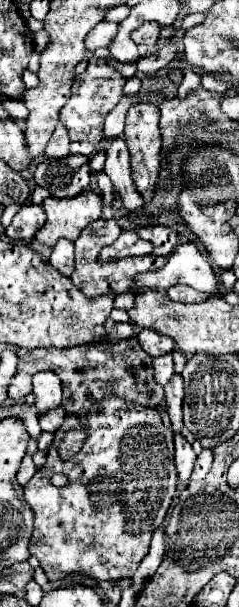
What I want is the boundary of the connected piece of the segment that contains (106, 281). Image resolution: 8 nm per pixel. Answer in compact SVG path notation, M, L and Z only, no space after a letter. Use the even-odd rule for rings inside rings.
M93 221L87 229L83 229L81 237L75 241L75 255L77 255L77 263L75 263L75 271L71 275L71 281L75 283L75 287L79 287L87 297L95 297L95 295L103 295L103 293L125 293L133 289L133 277L137 273L143 271L155 271L161 269L167 263L167 257L155 257L155 255L143 255L143 257L129 257L129 259L119 259L119 261L111 261L111 263L97 263L97 255L93 249L93 235L99 233L99 221Z

